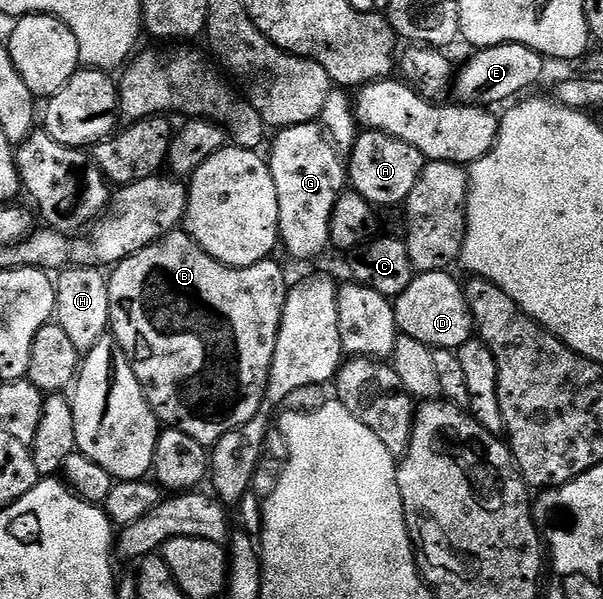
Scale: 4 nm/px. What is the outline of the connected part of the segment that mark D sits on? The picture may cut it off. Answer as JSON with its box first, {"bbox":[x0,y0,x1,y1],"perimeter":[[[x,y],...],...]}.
{"bbox":[395,271,473,349],"perimeter":[[[451,271],[422,272],[413,275],[410,286],[395,297],[396,327],[399,335],[418,338],[427,348],[458,349],[473,339],[472,311],[464,297],[461,281],[452,277]]]}

